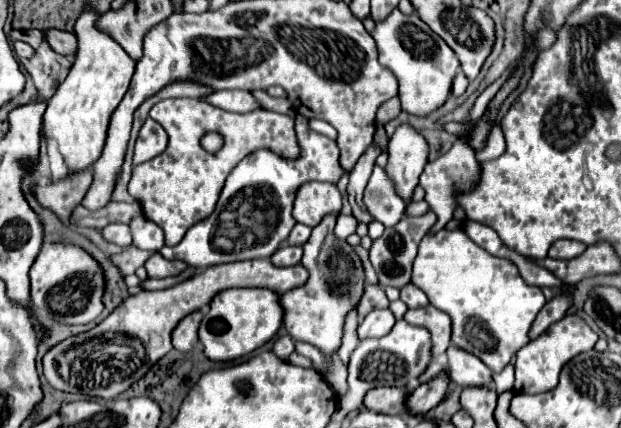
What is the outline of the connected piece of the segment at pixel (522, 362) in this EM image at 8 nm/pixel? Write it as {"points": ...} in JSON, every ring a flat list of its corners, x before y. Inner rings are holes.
{"points":[[578,314,564,316,562,320,558,320,556,324,552,324,552,328,548,328,548,332,544,332,542,336,538,336,530,344,526,344,516,354,516,362,514,362,514,368,516,368,516,386,514,386,514,392,538,394,538,392,548,392,548,390,556,388,562,366,570,358,574,358,576,354,580,354,584,350,592,350,594,344,596,344,596,340,598,340,598,336,584,322,584,318,580,318]]}

